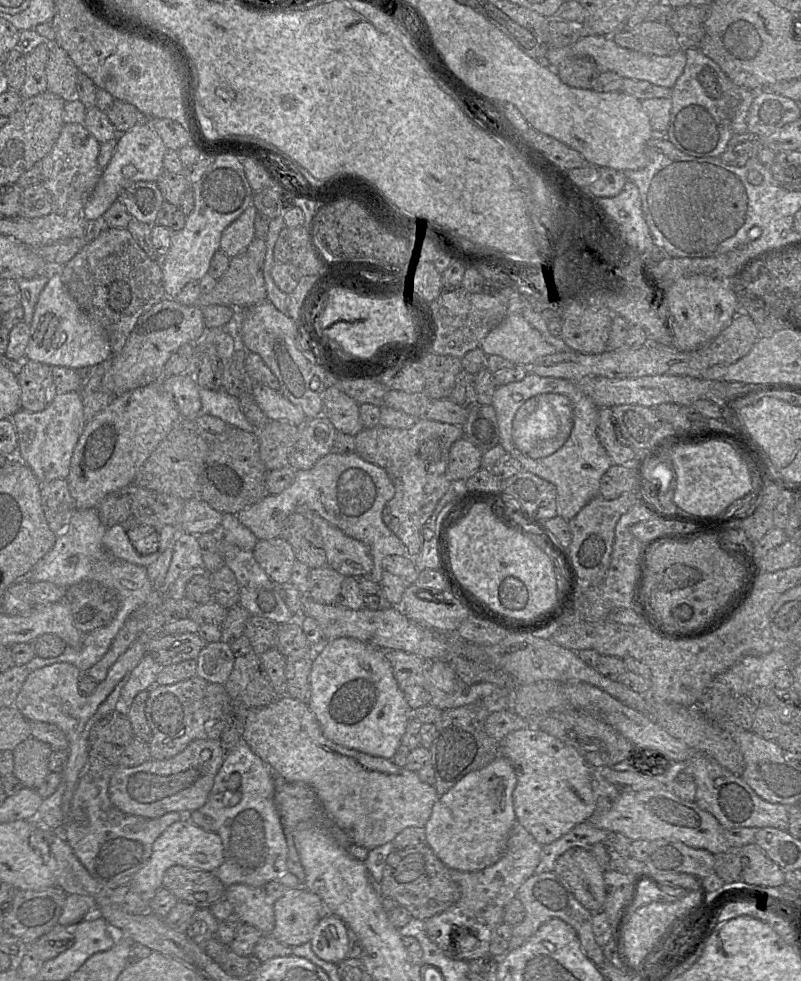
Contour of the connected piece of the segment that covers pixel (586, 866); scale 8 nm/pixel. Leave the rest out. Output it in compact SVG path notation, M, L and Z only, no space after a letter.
M570 848L556 860L554 873L589 912L604 908L604 872L591 850Z

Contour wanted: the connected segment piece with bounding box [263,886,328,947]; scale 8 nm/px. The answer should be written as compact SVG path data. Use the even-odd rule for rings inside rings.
M304 886L286 889L283 896L281 896L273 903L273 908L275 915L274 928L270 934L263 935L272 935L272 937L275 938L278 942L289 947L295 947L309 942L312 938L314 928L319 922L320 918L323 915L328 914L328 912L325 911L325 906L321 898L318 895L306 889Z

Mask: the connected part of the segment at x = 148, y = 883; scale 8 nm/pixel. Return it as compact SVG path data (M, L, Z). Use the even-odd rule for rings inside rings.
M186 817L171 824L154 842L152 854L145 864L131 879L130 885L147 902L150 902L155 893L162 887L162 881L169 867L179 865L189 869L214 872L223 863L223 844L216 832L205 831L191 823Z

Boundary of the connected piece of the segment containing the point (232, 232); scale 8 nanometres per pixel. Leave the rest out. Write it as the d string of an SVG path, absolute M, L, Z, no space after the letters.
M252 204L222 233L220 250L229 258L243 252L255 238L254 220L257 214Z

